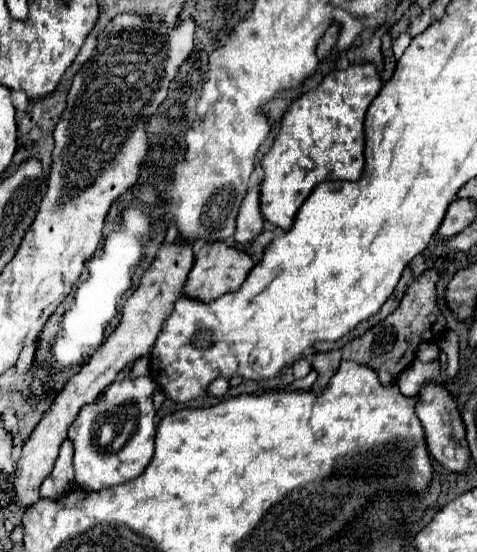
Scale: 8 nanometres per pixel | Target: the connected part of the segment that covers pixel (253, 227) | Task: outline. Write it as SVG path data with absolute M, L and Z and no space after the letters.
M256 170L252 176L252 186L248 188L248 194L240 206L240 214L236 220L236 234L234 234L234 242L244 244L254 240L262 230L264 230L264 218L260 214L260 180L262 180L262 172Z

